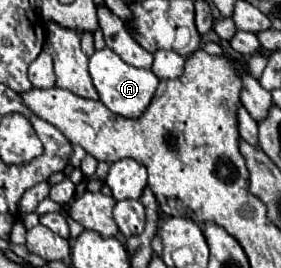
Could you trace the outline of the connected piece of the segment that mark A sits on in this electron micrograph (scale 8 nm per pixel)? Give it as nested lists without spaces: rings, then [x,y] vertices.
[[[105,47],[101,51],[95,51],[89,57],[89,73],[91,73],[93,85],[95,85],[97,93],[99,93],[101,103],[109,111],[113,111],[115,115],[119,115],[123,119],[139,119],[147,111],[149,103],[153,101],[155,89],[159,85],[159,79],[155,77],[155,73],[151,69],[137,69],[137,67],[127,65],[109,47]]]

